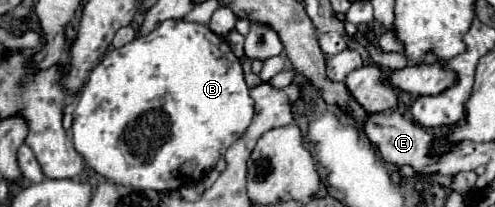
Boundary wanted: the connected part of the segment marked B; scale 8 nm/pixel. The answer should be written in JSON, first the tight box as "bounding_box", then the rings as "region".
{"bounding_box":[73,19,253,191],"region":[[[179,19],[179,21],[161,23],[149,35],[135,37],[131,43],[123,45],[121,49],[111,49],[103,57],[103,61],[91,71],[91,75],[83,87],[83,93],[77,101],[77,107],[73,111],[73,143],[75,143],[75,149],[85,157],[89,167],[93,167],[99,175],[103,175],[105,179],[111,179],[113,183],[121,183],[121,185],[137,187],[137,189],[155,189],[155,191],[179,189],[181,185],[187,185],[191,181],[199,181],[201,177],[205,177],[207,171],[211,171],[215,167],[219,155],[225,155],[225,151],[229,149],[233,139],[237,139],[237,135],[241,135],[241,131],[245,131],[245,127],[249,127],[251,119],[253,119],[253,99],[249,97],[249,89],[243,79],[241,61],[233,55],[229,43],[225,39],[213,35],[213,31],[209,31],[205,25],[185,23],[183,19]]]}

